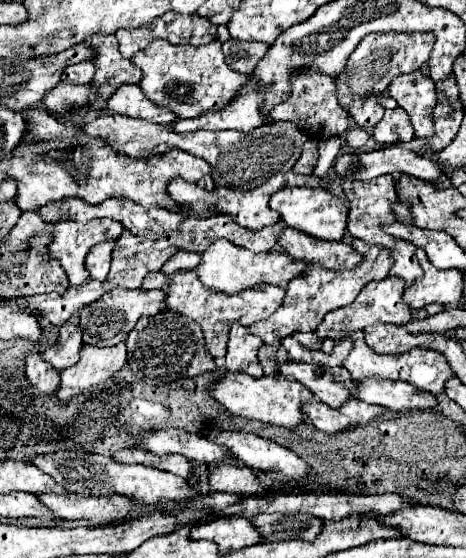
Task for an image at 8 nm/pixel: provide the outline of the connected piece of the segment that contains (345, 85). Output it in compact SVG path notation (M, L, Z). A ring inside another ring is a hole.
M387 32L387 34L367 34L363 40L383 40L379 46L377 44L359 44L353 54L349 56L349 62L345 68L343 76L339 78L341 92L337 94L339 104L347 108L347 112L353 116L353 120L365 128L371 130L381 118L383 118L383 108L377 104L373 98L375 92L385 92L387 86L405 72L413 72L415 68L423 66L429 60L431 48L433 48L433 34L431 32L413 32L413 34L403 34L403 32Z

